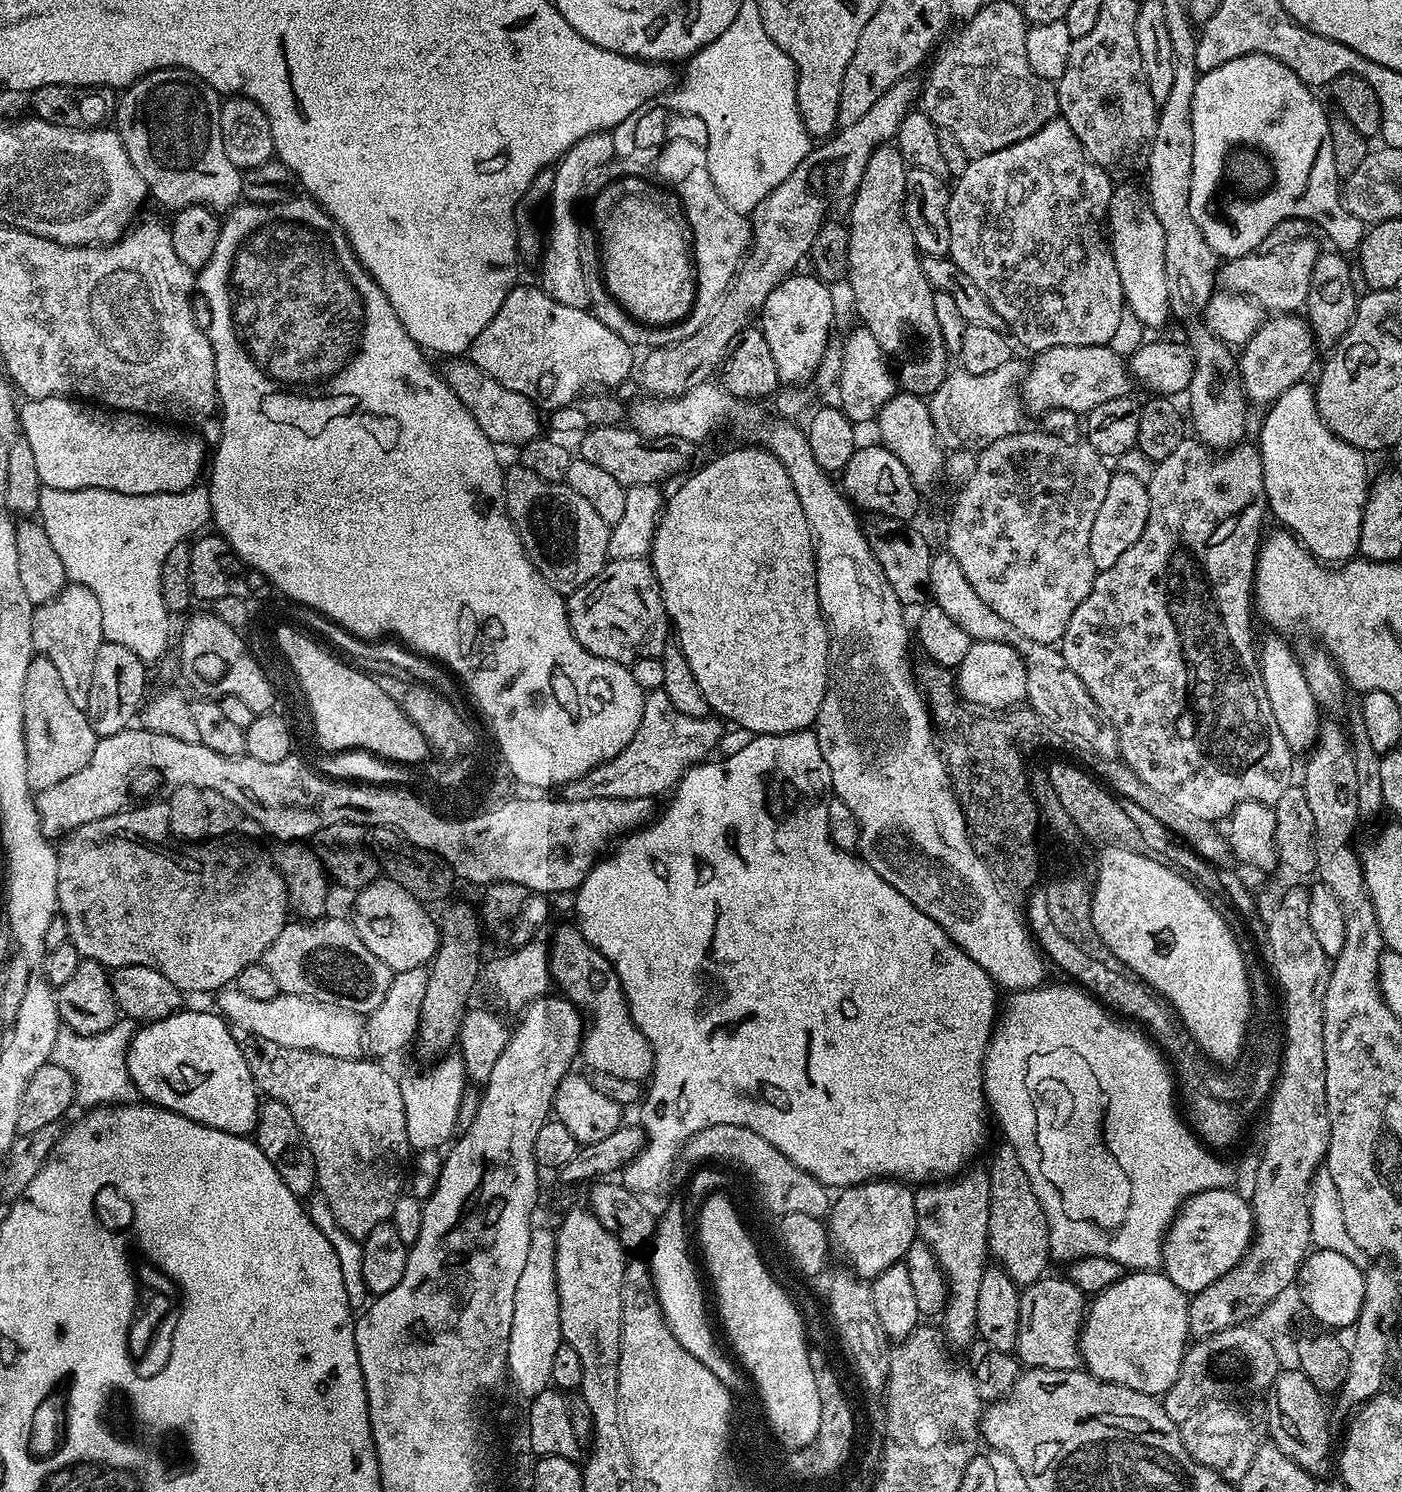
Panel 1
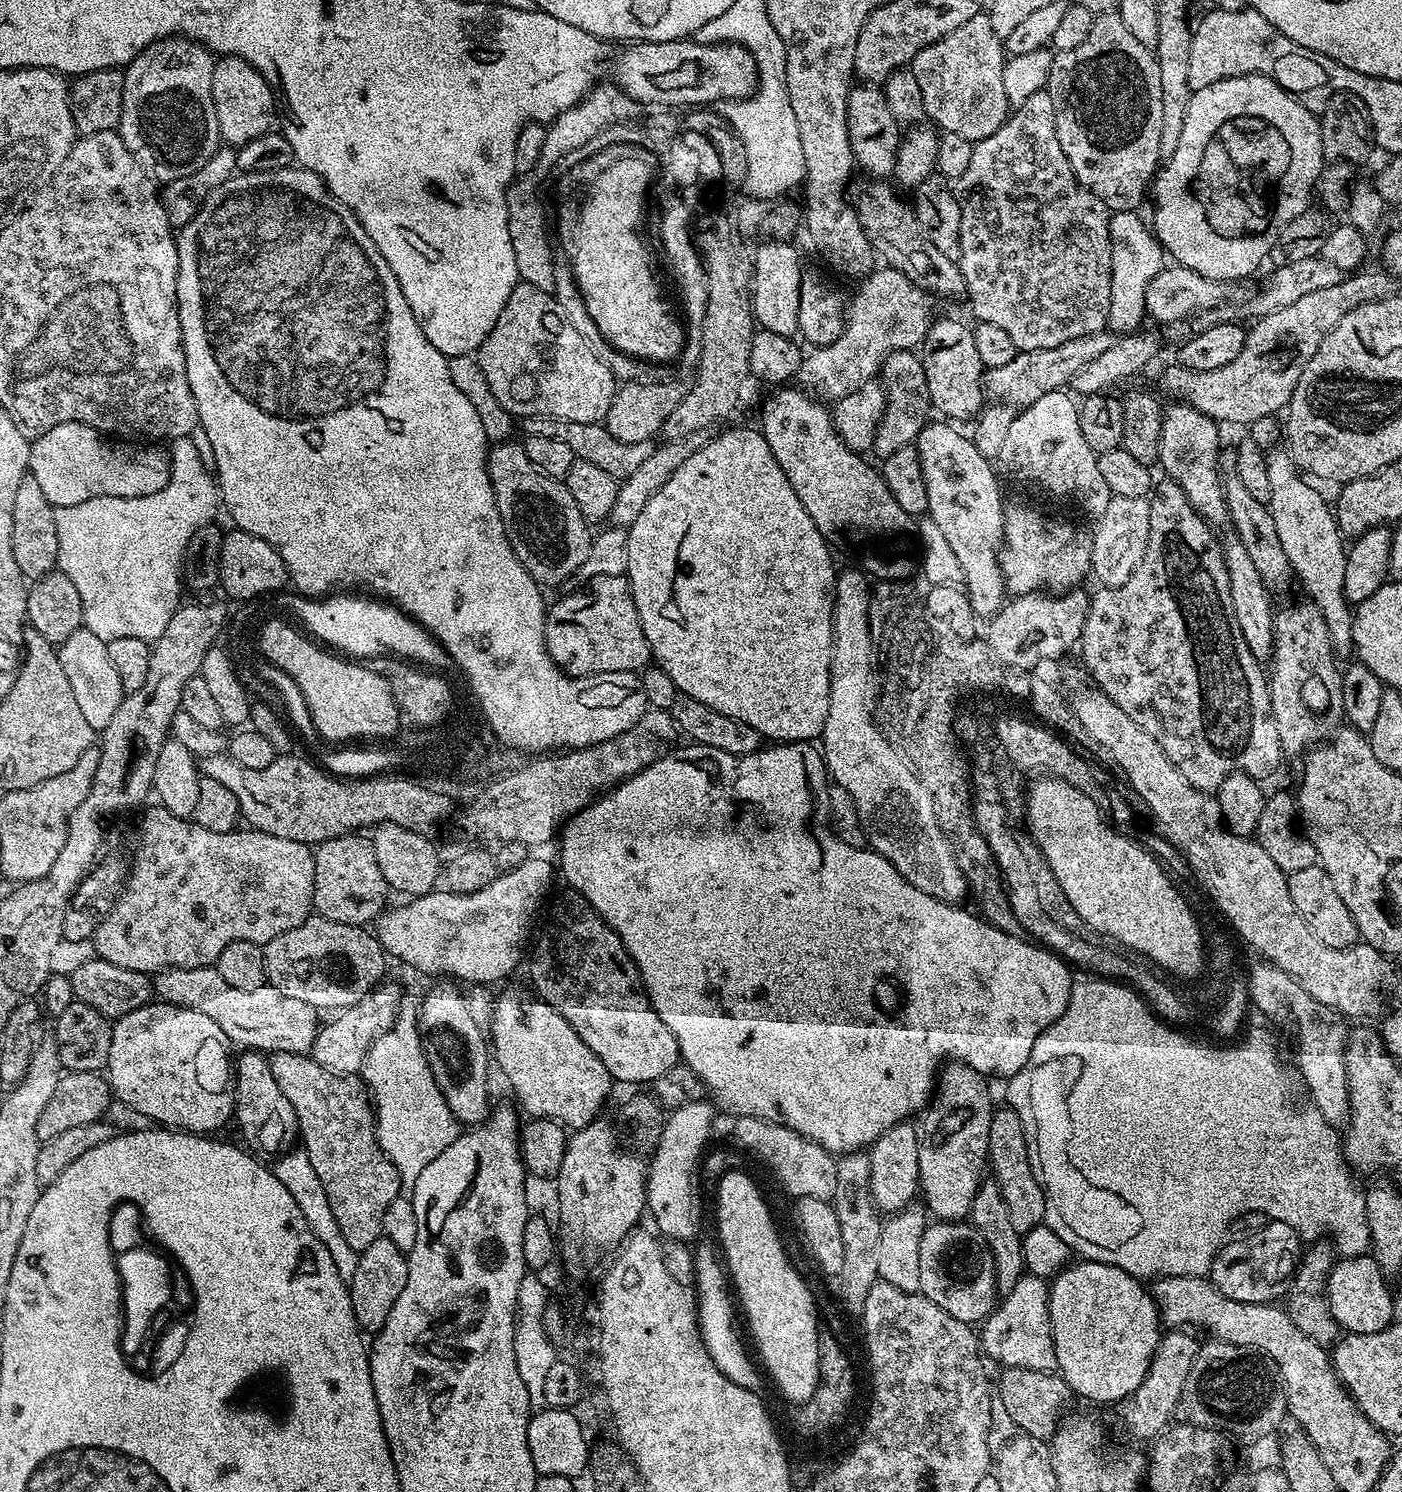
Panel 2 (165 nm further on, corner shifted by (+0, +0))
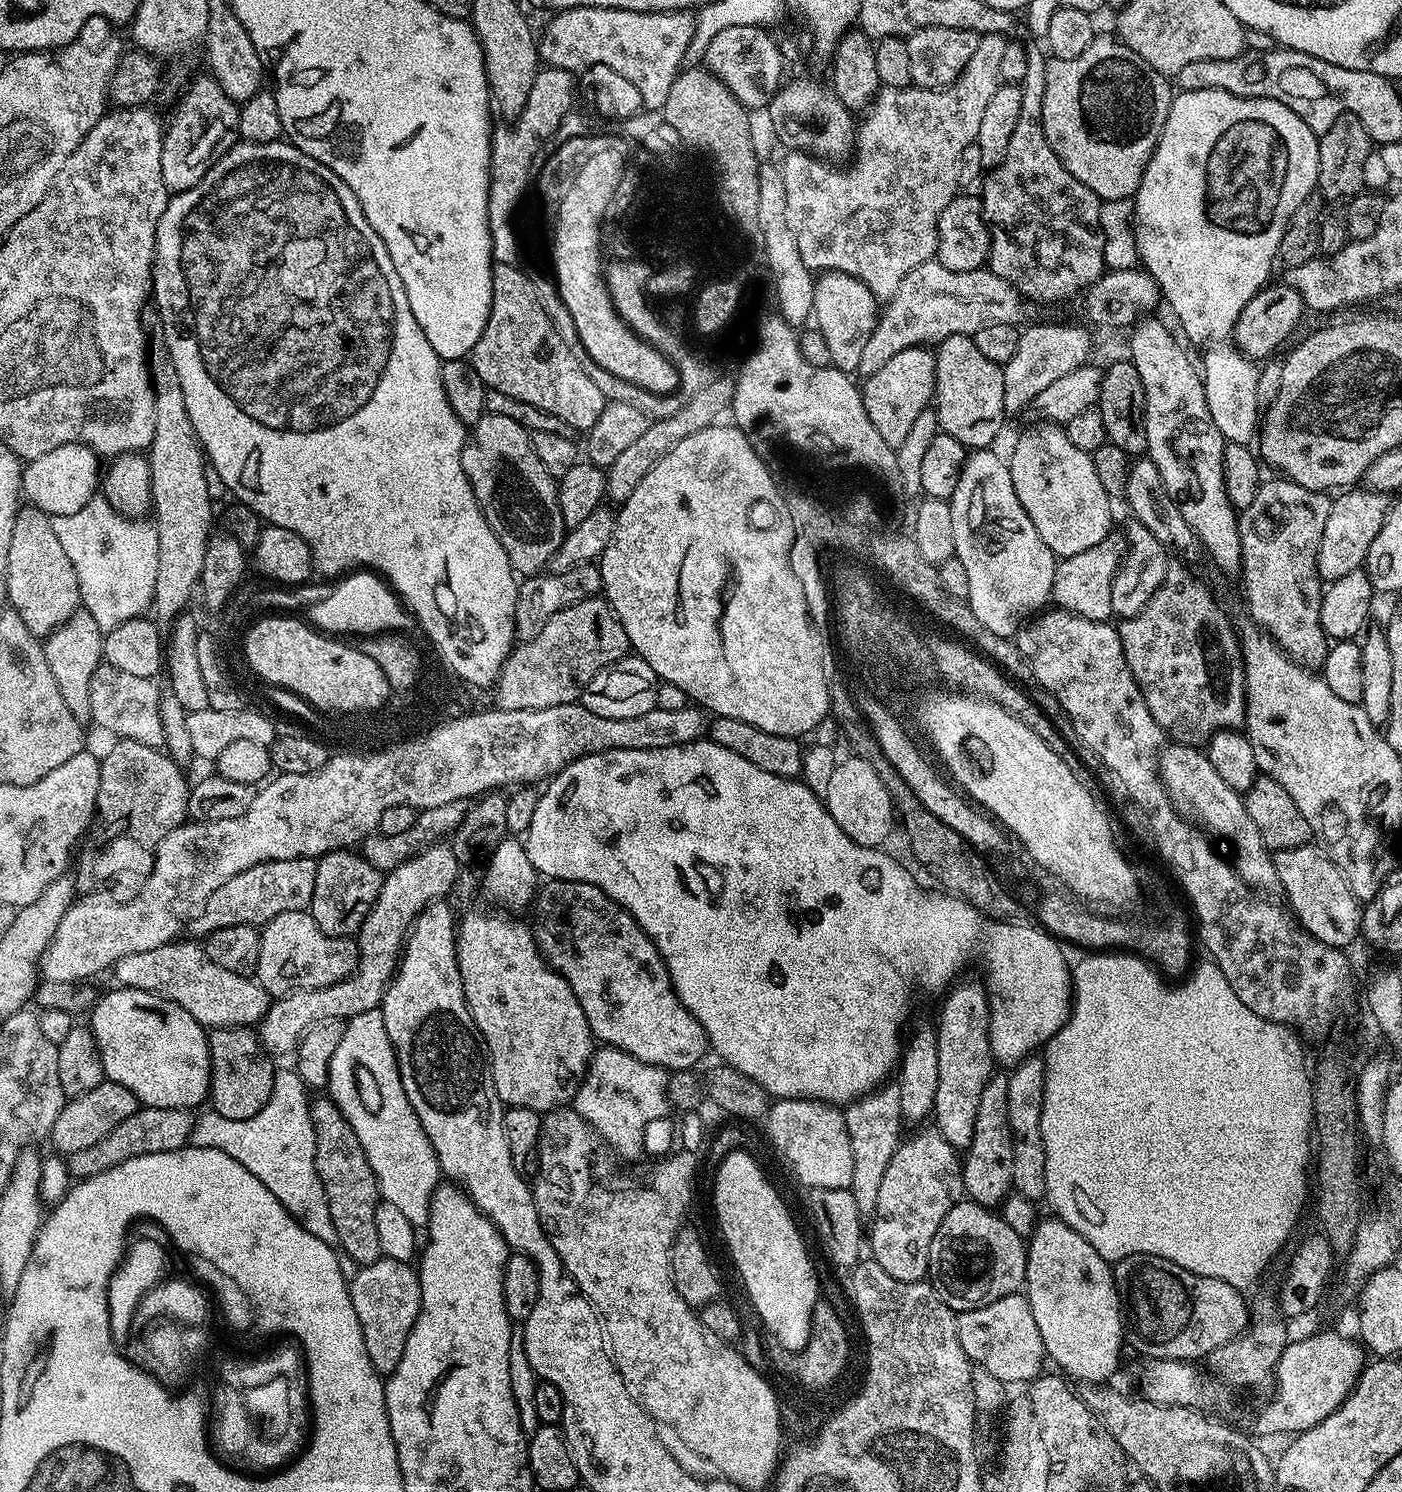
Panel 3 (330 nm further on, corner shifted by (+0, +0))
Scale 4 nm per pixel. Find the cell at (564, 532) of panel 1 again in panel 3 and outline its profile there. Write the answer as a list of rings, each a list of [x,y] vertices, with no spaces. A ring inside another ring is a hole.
[[[490,412],[483,415],[476,424],[471,425],[470,431],[467,433],[464,449],[462,450],[462,470],[466,470],[466,478],[474,490],[474,498],[478,498],[478,506],[482,510],[486,522],[490,522],[490,530],[494,530],[498,542],[502,542],[502,550],[506,550],[506,558],[510,558],[513,572],[524,578],[543,573],[551,565],[553,554],[562,546],[566,529],[562,518],[562,510],[558,506],[557,481],[548,473],[546,466],[542,466],[542,462],[538,459],[538,454],[534,454],[532,433],[523,428],[518,422],[514,422],[514,418],[506,418],[506,414]]]

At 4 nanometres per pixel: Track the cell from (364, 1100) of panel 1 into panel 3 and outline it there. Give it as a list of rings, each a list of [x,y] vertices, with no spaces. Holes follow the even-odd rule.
[[[323,1099],[311,1101],[318,1178],[326,1190],[330,1218],[334,1218],[334,1230],[338,1230],[339,1251],[350,1254],[357,1266],[363,1266],[381,1257],[374,1223],[374,1210],[382,1203],[378,1182],[362,1150],[362,1142],[358,1142],[358,1134],[354,1134],[350,1122],[346,1122],[334,1101]]]

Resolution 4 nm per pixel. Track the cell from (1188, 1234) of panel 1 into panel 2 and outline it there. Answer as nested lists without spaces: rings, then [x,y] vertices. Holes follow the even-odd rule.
[[[1286,1222],[1265,1223],[1264,1240],[1236,1240],[1225,1243],[1212,1259],[1210,1279],[1226,1298],[1247,1304],[1270,1304],[1279,1301],[1302,1256],[1302,1237]]]

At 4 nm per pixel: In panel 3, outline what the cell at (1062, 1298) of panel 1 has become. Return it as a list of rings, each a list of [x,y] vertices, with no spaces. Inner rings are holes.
[[[1017,1294],[998,1298],[998,1302],[990,1302],[990,1306],[975,1308],[969,1312],[962,1312],[957,1315],[958,1338],[962,1341],[962,1350],[971,1358],[973,1364],[983,1366],[985,1370],[990,1370],[994,1378],[998,1378],[1005,1386],[1031,1382],[1041,1375],[1043,1364],[1046,1364],[1046,1353],[1042,1334],[1038,1334],[1038,1322],[1034,1322],[1034,1310],[1030,1310],[1030,1302],[1027,1295]]]

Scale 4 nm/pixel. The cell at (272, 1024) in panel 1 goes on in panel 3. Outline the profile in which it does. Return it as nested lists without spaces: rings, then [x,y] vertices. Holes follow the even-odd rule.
[[[173,942],[166,946],[158,946],[158,950],[142,950],[138,954],[126,954],[122,958],[118,958],[118,962],[110,969],[111,975],[116,975],[115,983],[121,988],[146,990],[150,994],[161,996],[182,1006],[182,1010],[186,1010],[186,1014],[193,1016],[208,1030],[213,1028],[247,1028],[259,1025],[270,1003],[268,991],[261,984],[257,984],[253,977],[239,976],[231,970],[224,969],[223,966],[210,962],[210,958],[199,943],[180,943]]]

